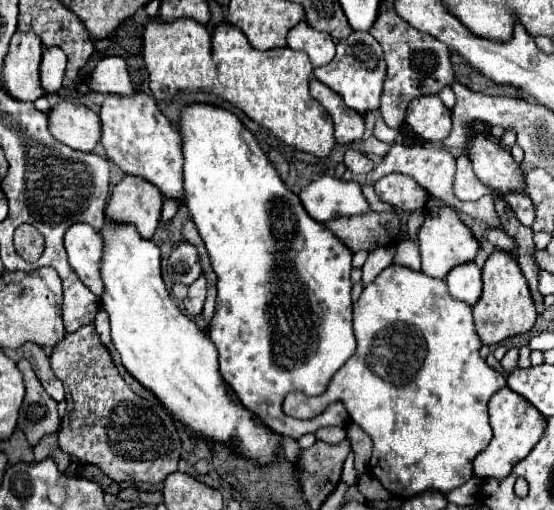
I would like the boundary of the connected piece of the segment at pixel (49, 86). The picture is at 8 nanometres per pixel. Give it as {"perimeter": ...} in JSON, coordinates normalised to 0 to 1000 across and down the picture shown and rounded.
{"perimeter":[[[92,92],[79,98],[72,131],[76,171],[81,171],[92,182],[108,175],[117,151],[119,127],[121,112],[112,96]]]}

